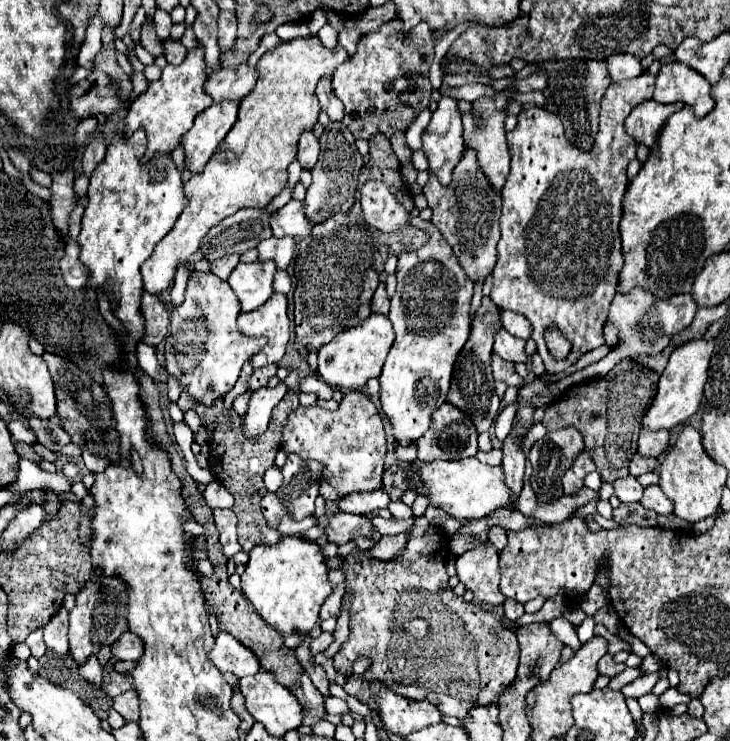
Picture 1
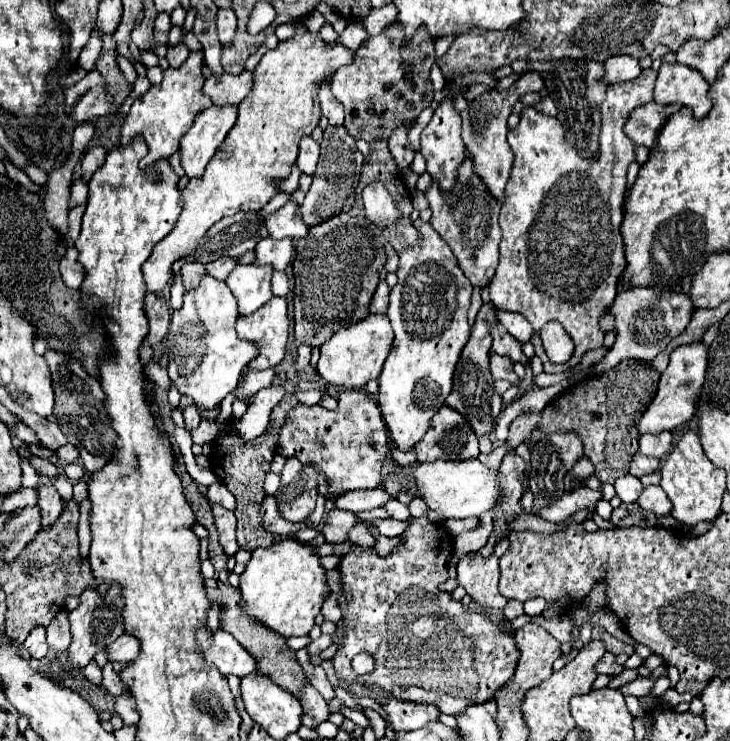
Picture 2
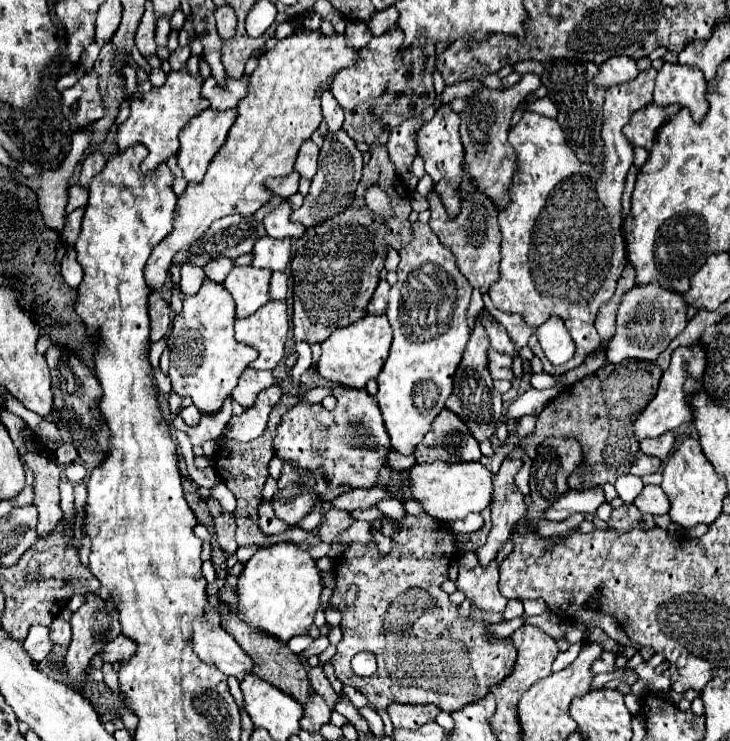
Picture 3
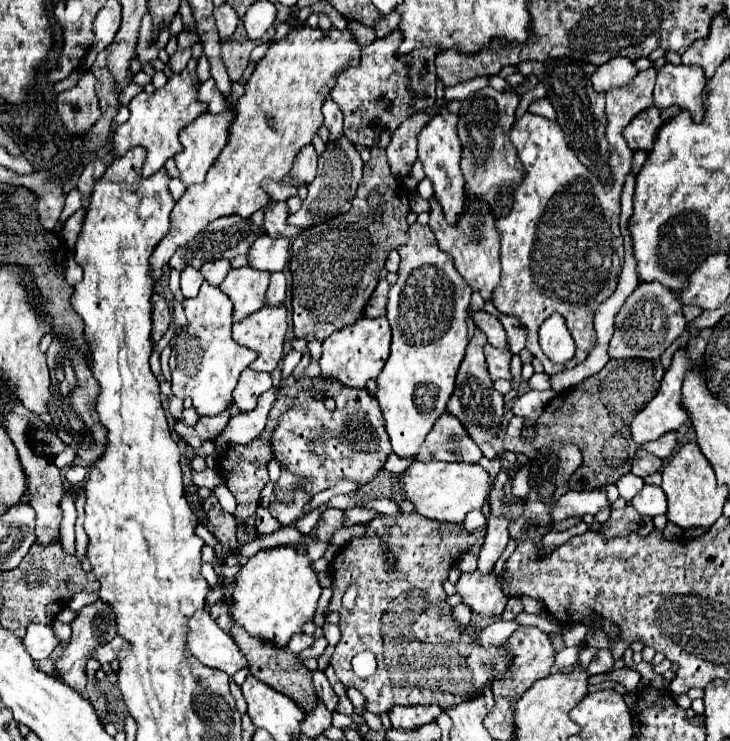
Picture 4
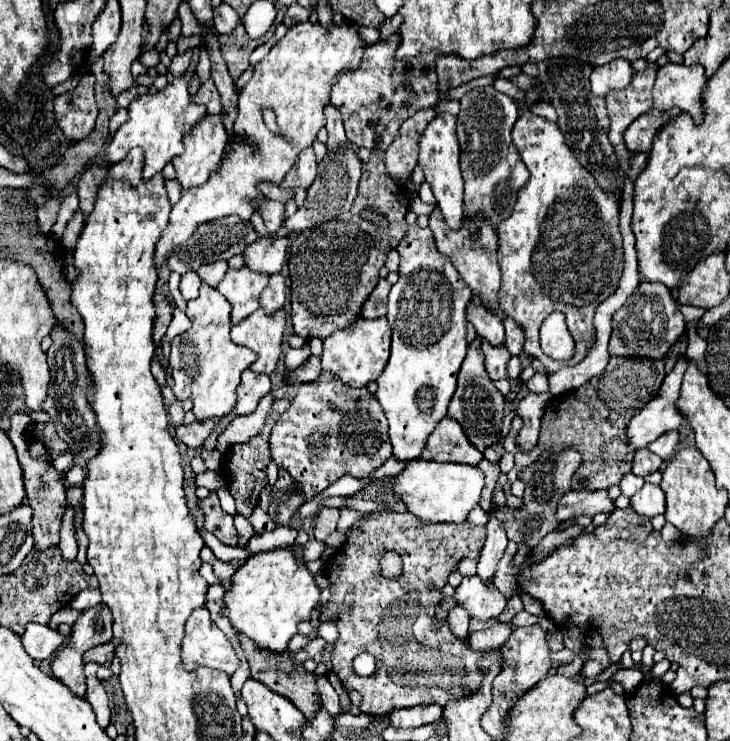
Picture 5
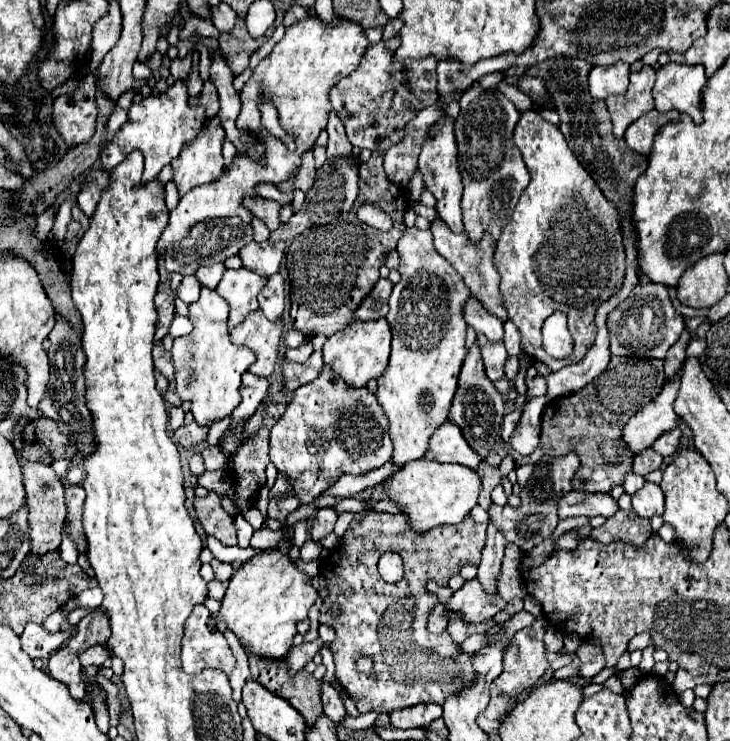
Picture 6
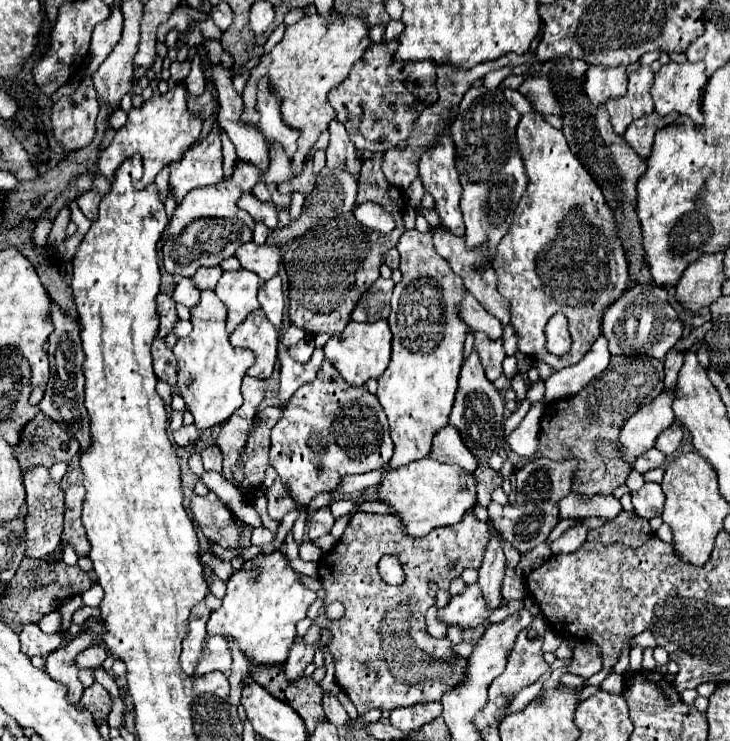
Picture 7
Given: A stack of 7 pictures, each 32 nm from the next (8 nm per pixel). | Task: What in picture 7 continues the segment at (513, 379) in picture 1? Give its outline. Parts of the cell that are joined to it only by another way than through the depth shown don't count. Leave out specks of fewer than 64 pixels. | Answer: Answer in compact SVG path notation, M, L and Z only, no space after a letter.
M474 332L476 336L476 350L480 354L482 366L486 370L486 378L490 382L494 382L496 378L502 376L502 360L506 358L502 340L488 340L488 336L484 336L484 332Z

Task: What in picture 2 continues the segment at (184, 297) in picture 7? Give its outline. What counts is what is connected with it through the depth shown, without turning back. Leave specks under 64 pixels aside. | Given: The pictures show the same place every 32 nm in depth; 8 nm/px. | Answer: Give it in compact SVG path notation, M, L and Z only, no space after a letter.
M186 262L182 266L182 276L184 276L184 288L194 288L200 282L200 276L206 274L206 264L202 262Z

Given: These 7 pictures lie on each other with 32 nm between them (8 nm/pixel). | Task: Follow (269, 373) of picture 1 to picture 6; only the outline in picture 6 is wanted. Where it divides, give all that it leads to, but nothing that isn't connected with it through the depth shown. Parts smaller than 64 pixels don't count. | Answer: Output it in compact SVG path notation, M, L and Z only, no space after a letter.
M244 372L242 374L242 384L240 384L240 396L242 396L242 400L240 400L240 404L232 412L232 424L230 424L230 428L236 422L246 420L246 418L250 418L254 414L254 410L258 408L258 404L266 398L268 388L270 388L268 378L256 376L252 372Z

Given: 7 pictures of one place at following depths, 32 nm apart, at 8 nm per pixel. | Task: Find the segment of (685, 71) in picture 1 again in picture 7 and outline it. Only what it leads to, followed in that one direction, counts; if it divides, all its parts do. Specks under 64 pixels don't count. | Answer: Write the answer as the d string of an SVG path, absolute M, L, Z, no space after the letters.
M670 62L656 72L652 86L654 110L666 116L676 110L688 114L696 124L702 124L702 90L708 82L704 64Z

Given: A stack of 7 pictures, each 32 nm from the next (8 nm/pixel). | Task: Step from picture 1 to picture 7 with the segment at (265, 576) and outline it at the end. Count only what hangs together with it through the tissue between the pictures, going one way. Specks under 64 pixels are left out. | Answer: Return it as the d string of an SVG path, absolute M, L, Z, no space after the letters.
M274 550L272 554L258 554L242 564L238 572L226 582L226 596L218 612L210 614L208 634L232 636L248 662L256 664L284 664L288 650L296 638L296 622L306 618L308 608L316 600L316 592L302 584L302 574L290 568L286 554Z

